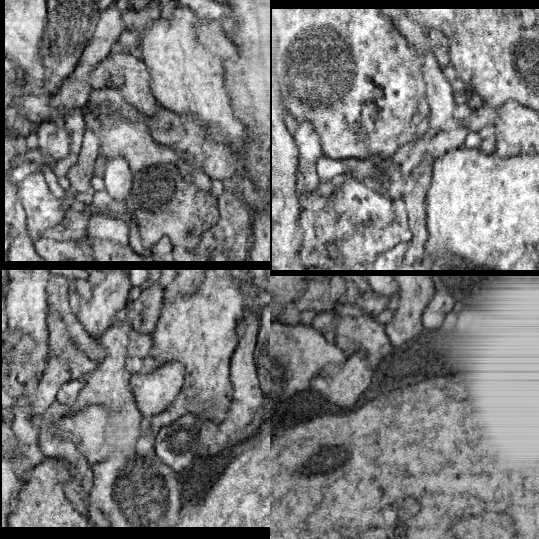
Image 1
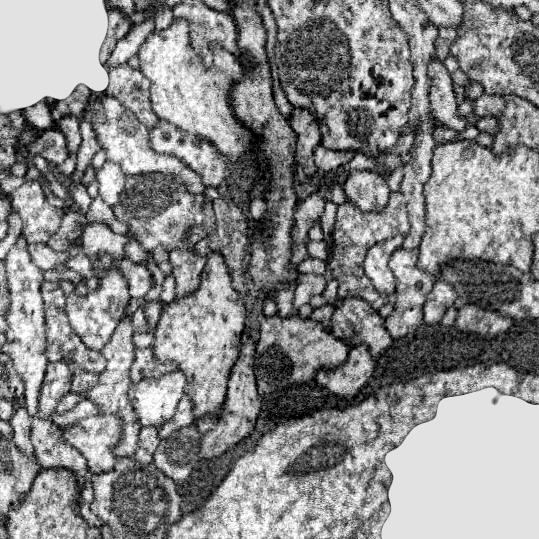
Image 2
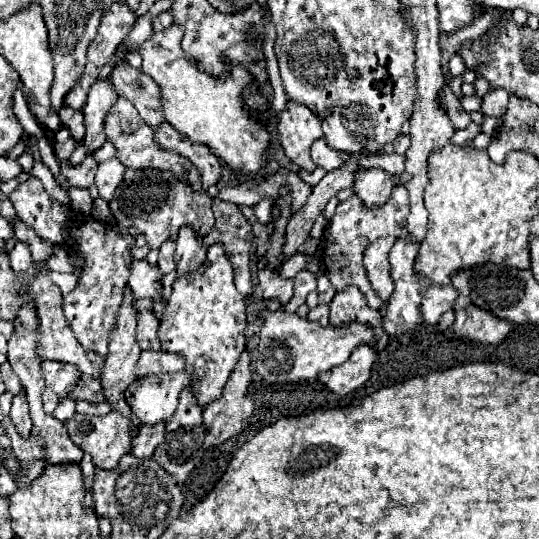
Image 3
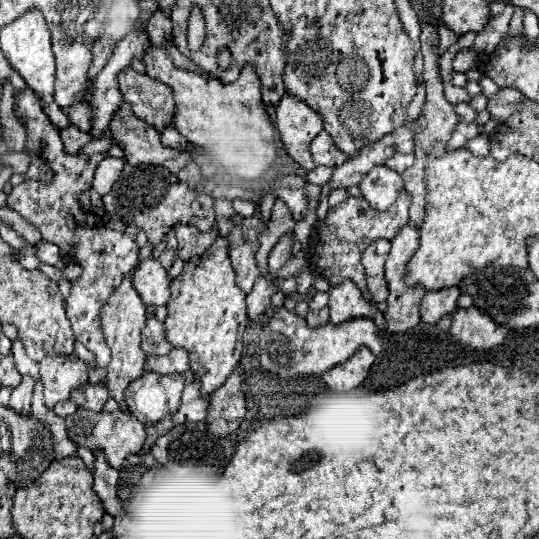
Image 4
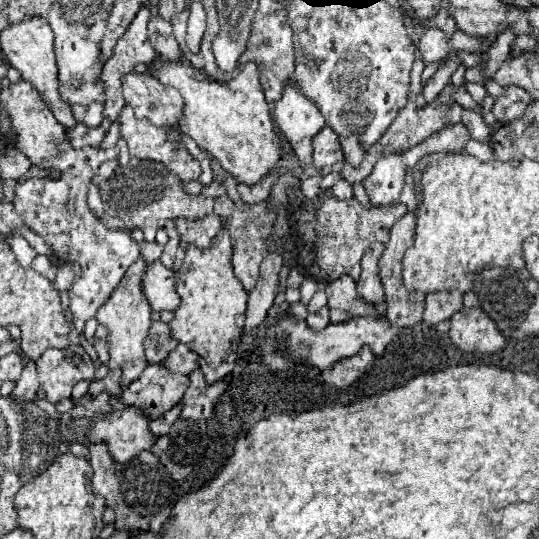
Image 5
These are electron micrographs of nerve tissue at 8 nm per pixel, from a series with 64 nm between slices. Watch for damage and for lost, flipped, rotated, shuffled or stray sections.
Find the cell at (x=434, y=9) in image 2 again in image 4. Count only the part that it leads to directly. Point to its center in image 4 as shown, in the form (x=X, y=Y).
(x=464, y=12)

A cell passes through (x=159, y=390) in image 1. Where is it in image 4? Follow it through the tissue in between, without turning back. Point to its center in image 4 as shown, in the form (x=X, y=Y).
(x=152, y=398)

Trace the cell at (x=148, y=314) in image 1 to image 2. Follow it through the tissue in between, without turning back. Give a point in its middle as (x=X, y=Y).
(x=153, y=310)

